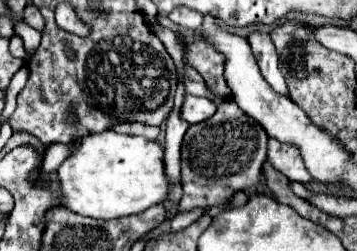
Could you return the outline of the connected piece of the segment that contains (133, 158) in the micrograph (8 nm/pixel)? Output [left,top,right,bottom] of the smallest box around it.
[58,129,168,219]

